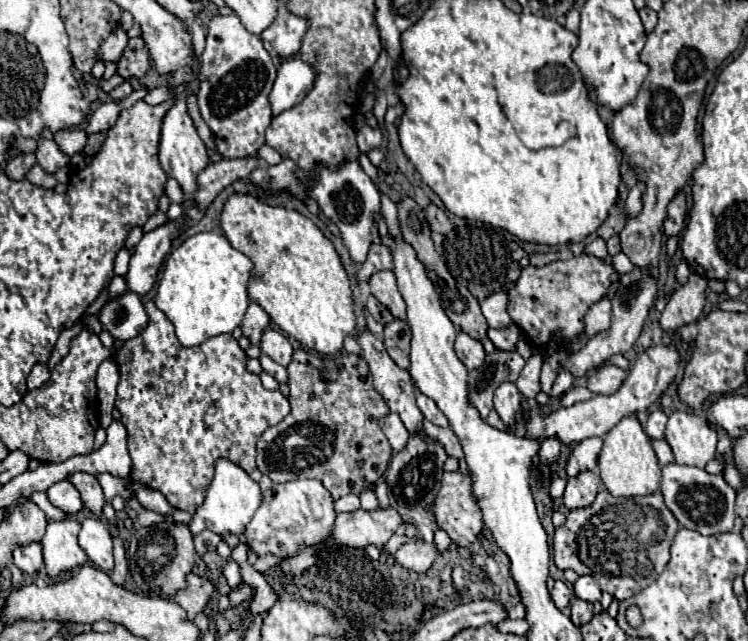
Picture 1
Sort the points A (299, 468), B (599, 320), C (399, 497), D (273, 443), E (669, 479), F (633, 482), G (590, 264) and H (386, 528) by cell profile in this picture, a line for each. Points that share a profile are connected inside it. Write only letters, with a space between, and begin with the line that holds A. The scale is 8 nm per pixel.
A D
B
C
E
F
G
H

